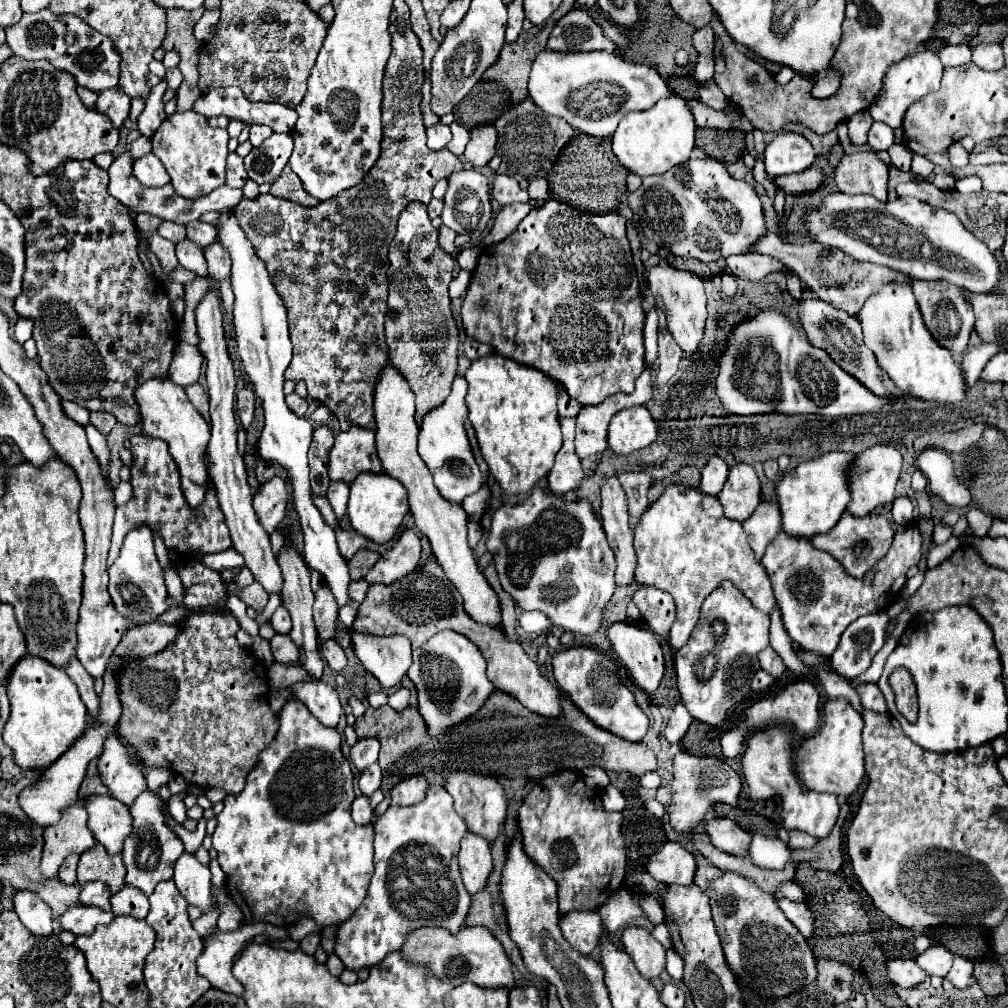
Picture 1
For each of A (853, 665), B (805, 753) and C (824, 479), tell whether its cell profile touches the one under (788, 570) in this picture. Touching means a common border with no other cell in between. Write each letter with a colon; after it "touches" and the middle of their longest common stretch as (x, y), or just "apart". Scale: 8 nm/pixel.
A: touches (850, 623)
B: apart
C: touches (795, 536)

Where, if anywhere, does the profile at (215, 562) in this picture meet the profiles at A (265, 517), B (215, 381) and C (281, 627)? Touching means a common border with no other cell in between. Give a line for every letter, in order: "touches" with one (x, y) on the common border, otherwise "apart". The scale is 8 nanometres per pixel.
A: apart
B: touches (241, 554)
C: apart

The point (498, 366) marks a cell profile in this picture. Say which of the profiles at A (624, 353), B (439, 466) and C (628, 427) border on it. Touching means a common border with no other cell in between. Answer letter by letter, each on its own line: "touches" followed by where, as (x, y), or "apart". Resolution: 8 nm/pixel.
A: touches (527, 365)
B: touches (465, 395)
C: apart

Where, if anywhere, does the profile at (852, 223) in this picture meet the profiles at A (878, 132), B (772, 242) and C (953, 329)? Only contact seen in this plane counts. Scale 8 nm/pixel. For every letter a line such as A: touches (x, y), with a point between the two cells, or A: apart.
A: apart
B: touches (861, 259)
C: touches (941, 280)

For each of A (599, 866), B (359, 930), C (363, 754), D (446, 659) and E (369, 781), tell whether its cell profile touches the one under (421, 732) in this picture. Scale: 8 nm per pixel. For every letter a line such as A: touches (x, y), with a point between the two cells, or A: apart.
A: touches (557, 773)
B: touches (384, 812)
C: touches (378, 741)
D: touches (454, 726)
E: touches (382, 774)

